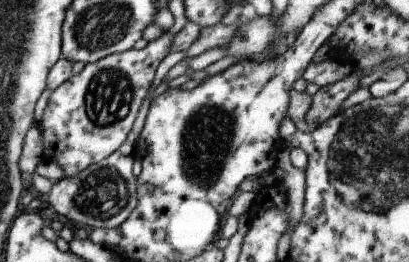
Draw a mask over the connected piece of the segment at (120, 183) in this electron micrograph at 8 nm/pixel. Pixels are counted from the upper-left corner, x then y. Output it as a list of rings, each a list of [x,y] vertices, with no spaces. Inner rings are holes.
[[[186,50],[170,52],[158,64],[158,68],[156,68],[156,72],[154,73],[152,86],[149,89],[148,96],[142,102],[139,115],[132,126],[132,130],[130,130],[130,134],[128,134],[126,140],[116,152],[113,152],[108,158],[86,168],[86,170],[82,171],[82,174],[74,178],[64,177],[57,182],[53,182],[52,190],[48,193],[47,202],[50,203],[50,206],[60,216],[68,218],[70,222],[76,222],[76,224],[92,226],[98,232],[101,229],[118,228],[132,214],[132,211],[138,206],[137,178],[132,175],[132,164],[138,158],[138,138],[140,138],[140,133],[151,105],[150,97],[170,68],[186,57],[186,52]]]

